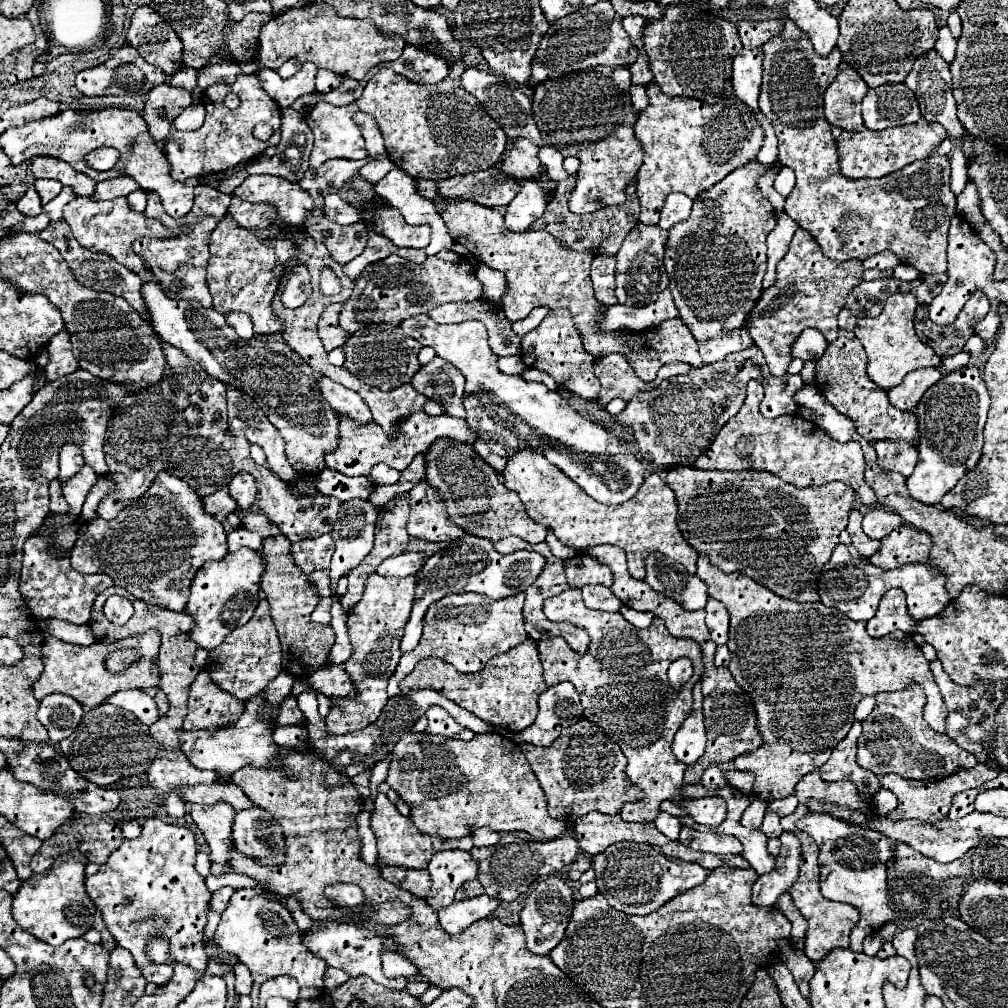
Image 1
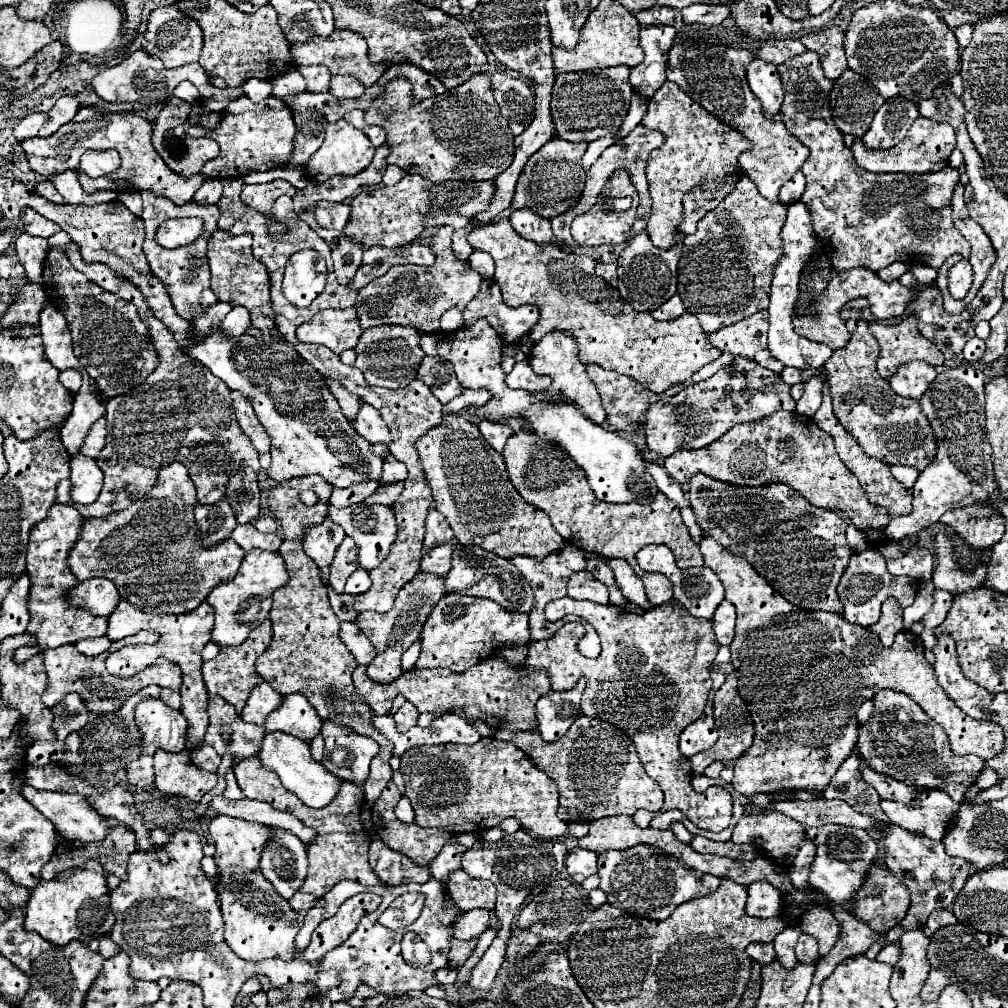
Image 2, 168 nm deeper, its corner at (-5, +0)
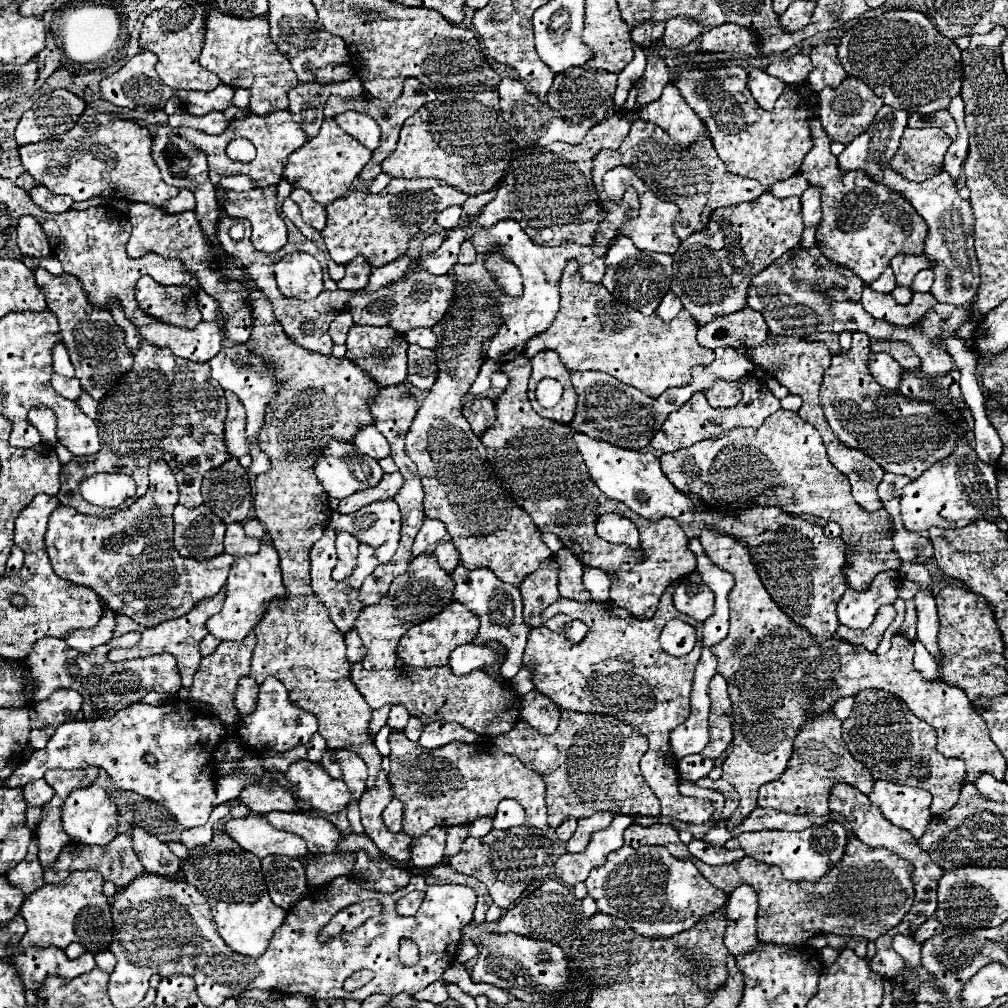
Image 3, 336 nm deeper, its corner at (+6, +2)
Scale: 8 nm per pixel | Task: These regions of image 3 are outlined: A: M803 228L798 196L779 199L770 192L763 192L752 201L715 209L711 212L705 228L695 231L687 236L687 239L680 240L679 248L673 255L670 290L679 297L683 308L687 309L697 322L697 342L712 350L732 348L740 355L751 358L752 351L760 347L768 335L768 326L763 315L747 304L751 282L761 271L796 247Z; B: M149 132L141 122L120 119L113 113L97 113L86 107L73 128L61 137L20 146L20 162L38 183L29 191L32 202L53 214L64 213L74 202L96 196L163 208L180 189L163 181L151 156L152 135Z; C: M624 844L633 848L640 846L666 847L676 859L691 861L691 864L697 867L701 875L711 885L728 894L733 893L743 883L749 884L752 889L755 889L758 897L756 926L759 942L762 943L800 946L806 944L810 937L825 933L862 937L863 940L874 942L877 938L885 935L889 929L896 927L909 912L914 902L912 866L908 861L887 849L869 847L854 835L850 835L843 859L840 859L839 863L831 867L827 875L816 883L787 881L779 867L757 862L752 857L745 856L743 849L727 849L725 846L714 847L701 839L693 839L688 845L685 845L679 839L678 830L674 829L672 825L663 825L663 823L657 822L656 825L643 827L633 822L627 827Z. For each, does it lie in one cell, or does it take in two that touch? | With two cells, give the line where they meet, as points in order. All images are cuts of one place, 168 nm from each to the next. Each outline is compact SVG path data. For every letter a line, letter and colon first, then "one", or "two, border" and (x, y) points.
A: two, border (747, 306), (727, 316), (720, 316), (710, 320), (698, 327)
B: two, border (38, 185), (42, 184), (57, 194), (66, 194), (73, 202)
C: two, border (687, 845), (687, 849), (696, 858), (712, 865), (727, 864), (746, 856)

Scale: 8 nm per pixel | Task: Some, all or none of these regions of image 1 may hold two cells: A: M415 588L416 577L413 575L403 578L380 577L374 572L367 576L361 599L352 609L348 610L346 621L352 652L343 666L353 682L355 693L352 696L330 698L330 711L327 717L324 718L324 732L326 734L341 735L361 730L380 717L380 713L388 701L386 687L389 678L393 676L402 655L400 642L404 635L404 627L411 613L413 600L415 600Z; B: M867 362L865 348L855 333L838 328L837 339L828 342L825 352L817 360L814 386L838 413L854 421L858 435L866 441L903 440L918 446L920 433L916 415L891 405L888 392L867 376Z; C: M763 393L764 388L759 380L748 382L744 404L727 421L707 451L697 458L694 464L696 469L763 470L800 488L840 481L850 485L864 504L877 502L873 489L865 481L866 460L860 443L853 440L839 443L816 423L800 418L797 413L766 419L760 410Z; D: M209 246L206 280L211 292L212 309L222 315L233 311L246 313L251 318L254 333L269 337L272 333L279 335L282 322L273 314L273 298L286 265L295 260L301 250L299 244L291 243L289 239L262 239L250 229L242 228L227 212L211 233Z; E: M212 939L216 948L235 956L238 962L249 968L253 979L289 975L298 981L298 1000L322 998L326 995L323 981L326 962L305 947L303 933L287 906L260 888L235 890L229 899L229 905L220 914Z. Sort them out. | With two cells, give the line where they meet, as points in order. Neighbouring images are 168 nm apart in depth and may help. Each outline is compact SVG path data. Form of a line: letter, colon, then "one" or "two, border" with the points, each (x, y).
A: one
B: one
C: one
D: one
E: one

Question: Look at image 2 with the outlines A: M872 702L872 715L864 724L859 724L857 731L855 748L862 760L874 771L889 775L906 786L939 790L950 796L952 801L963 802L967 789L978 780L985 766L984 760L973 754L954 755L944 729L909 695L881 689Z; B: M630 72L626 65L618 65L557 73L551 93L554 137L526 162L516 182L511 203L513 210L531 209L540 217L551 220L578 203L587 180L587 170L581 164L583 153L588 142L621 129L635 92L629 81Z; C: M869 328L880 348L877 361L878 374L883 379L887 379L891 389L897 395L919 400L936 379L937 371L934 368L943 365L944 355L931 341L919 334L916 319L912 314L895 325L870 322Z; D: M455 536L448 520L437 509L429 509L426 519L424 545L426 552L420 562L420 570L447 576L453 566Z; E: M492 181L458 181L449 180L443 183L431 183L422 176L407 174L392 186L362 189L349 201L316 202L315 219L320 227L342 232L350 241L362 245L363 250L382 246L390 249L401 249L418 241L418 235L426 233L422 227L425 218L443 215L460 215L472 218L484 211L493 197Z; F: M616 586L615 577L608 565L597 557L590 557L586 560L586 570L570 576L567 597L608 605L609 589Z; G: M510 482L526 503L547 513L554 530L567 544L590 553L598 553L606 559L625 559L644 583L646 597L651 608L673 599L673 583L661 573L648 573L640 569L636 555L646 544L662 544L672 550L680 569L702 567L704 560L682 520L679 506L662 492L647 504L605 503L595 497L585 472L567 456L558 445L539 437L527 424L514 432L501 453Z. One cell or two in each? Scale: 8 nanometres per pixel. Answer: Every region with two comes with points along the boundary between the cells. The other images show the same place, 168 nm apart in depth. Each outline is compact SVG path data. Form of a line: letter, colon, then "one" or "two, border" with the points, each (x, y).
A: one
B: two, border (554, 137), (571, 141), (585, 140), (587, 142)
C: two, border (934, 367), (925, 360), (910, 360), (901, 364), (887, 379)
D: two, border (453, 542), (441, 542), (426, 550)
E: two, border (348, 201), (347, 203), (350, 207), (349, 216), (342, 231)
F: two, border (585, 570), (597, 580), (599, 579), (608, 590)
G: one

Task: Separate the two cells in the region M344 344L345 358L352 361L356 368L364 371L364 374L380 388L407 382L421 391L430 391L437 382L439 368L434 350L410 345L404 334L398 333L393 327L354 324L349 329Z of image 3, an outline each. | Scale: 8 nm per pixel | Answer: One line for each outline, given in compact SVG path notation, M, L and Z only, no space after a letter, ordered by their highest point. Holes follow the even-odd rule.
M357 325L351 326L348 337L344 343L346 346L345 358L352 361L356 368L364 371L376 386L387 387L406 382L408 373L409 344L404 334L398 333L393 327Z
M410 345L407 350L407 383L412 383L421 391L430 391L437 382L438 363L434 350L424 349L419 345Z

